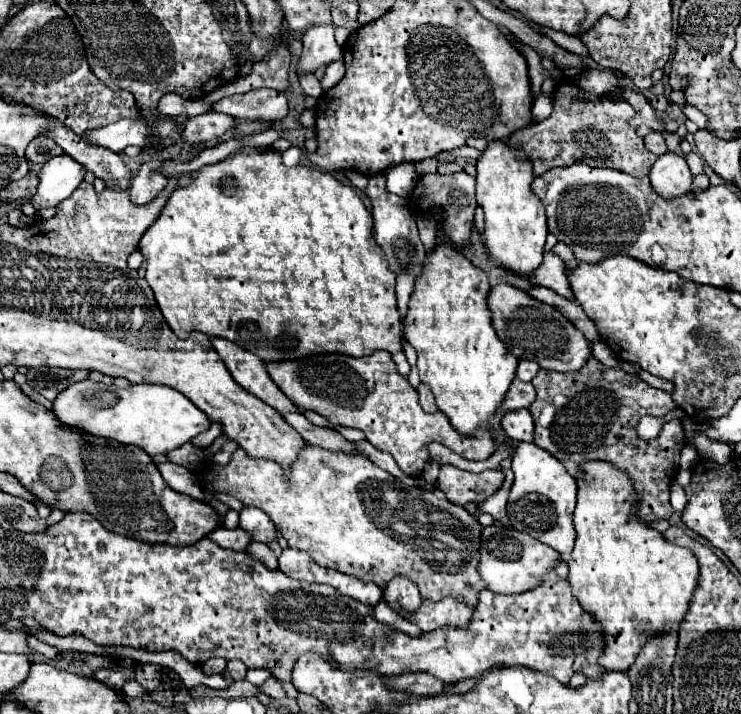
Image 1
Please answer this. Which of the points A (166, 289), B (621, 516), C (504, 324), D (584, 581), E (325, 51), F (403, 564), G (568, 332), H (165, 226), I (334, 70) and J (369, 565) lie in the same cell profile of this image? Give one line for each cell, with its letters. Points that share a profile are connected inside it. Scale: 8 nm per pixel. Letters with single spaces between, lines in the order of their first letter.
A H
B D
C G
E
F J
I

